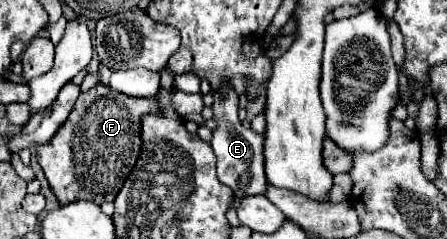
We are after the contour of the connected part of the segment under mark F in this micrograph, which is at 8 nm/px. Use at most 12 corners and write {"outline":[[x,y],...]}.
{"outline":[[81,92],[37,144],[59,204],[113,202],[157,98]]}

